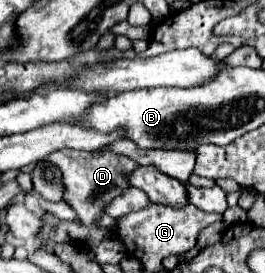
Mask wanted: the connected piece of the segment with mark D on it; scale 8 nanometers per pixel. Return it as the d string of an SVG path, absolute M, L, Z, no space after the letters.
M56 150L54 154L48 156L48 160L62 170L62 174L64 174L64 186L66 186L64 200L76 210L76 214L80 218L80 224L72 224L72 222L58 220L56 216L46 214L44 222L56 224L56 230L50 236L50 242L54 242L54 244L60 244L60 242L72 242L72 244L82 242L86 238L86 234L90 232L90 228L96 226L96 220L102 214L102 208L112 198L116 198L118 194L122 194L124 188L128 188L126 176L134 170L134 160L132 158L124 158L120 154L114 154L114 152L108 152L108 150L102 150L102 152Z

